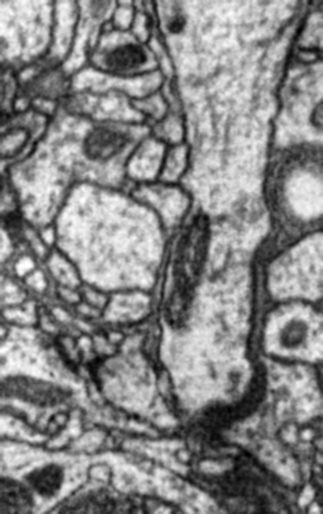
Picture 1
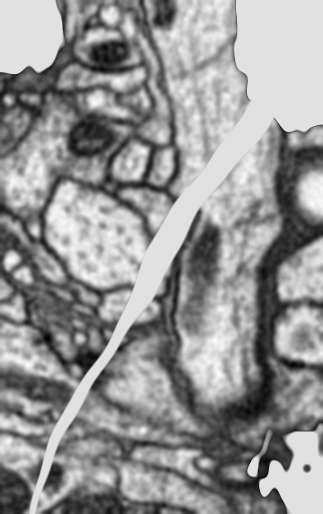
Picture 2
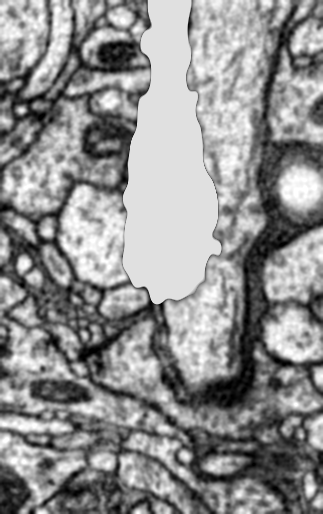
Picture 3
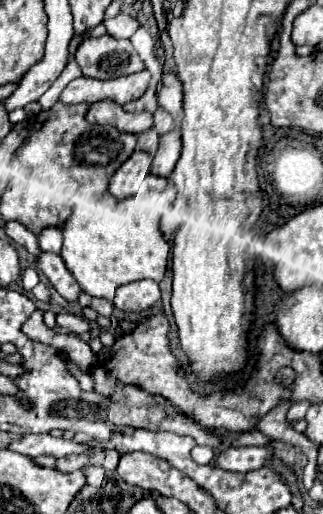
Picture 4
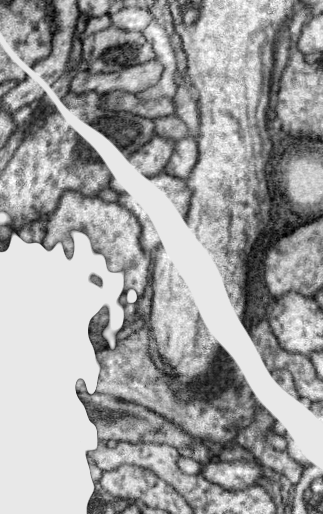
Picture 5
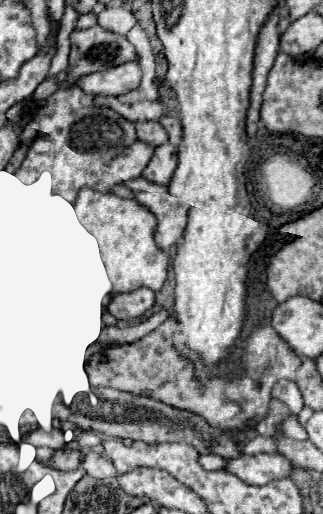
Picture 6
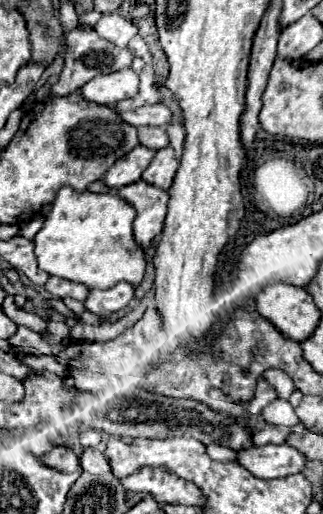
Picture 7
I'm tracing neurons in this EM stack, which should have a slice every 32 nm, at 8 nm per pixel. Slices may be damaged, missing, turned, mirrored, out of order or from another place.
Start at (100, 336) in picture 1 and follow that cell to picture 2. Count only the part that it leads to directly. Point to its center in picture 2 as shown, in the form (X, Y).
(97, 345)

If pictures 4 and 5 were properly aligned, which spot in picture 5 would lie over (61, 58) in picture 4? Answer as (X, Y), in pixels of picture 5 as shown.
(68, 51)

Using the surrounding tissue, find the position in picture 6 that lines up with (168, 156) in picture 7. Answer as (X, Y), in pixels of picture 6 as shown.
(167, 154)

